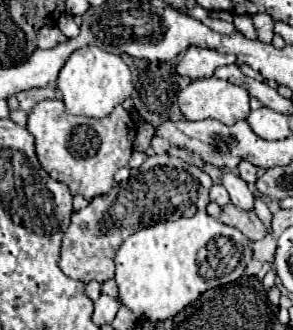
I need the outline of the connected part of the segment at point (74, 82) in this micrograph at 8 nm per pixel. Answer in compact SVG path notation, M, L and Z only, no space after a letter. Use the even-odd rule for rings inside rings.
M87 45L73 51L71 57L65 61L57 77L57 89L69 115L107 117L133 93L133 77L127 63L119 55L107 53L95 45Z

